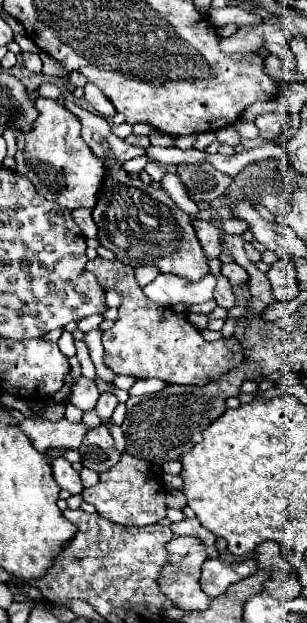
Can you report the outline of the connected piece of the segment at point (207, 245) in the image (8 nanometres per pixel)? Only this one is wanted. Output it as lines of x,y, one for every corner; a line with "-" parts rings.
193,220
193,228
195,228
195,234
199,238
199,244
201,244
203,254
207,256
207,260
217,258
223,250
219,230
215,226
211,226
209,222
205,222
205,220

